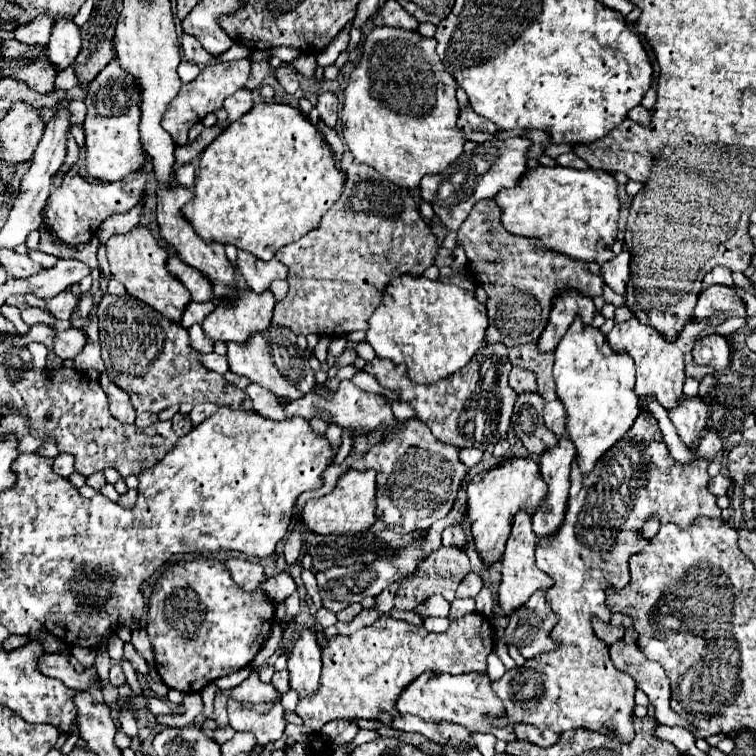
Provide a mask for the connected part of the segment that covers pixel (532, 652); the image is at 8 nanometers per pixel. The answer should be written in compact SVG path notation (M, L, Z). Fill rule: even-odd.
M535 591L529 603L513 613L515 615L509 617L509 625L503 633L503 641L507 645L515 645L525 659L537 657L539 653L555 647L549 633L557 623L557 615L549 611L545 591Z

